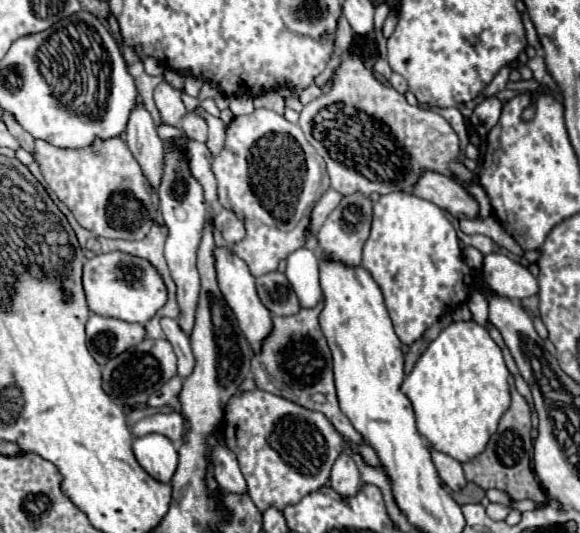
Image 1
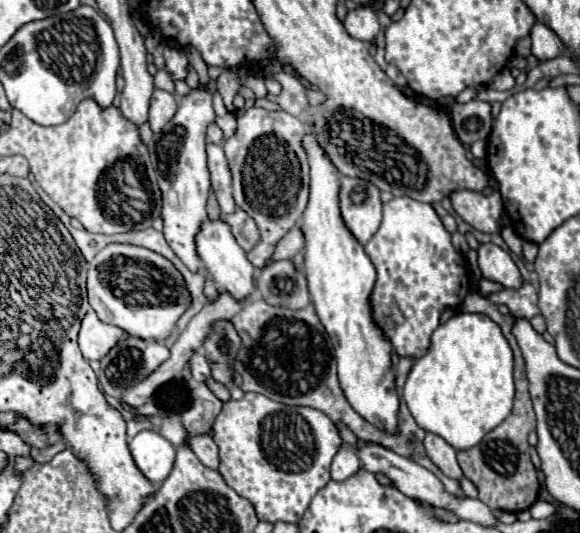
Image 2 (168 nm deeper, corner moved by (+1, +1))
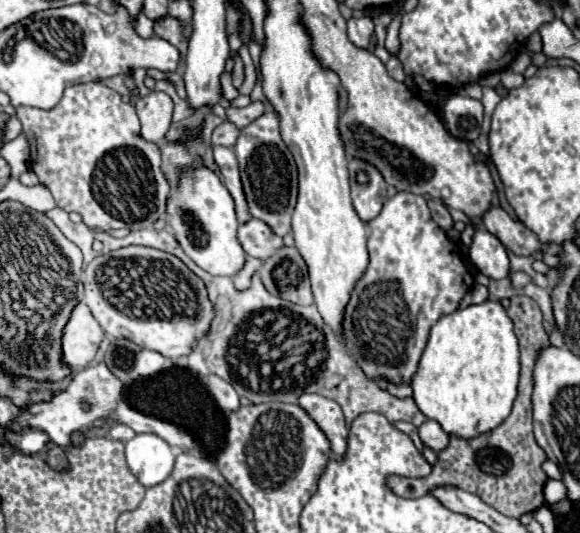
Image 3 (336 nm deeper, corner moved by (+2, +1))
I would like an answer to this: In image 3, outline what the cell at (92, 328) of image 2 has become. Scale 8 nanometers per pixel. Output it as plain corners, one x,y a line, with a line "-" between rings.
78,303
72,317
64,329
62,349
64,361
70,367
86,367
94,361
100,343
104,341
104,331
88,311
84,303

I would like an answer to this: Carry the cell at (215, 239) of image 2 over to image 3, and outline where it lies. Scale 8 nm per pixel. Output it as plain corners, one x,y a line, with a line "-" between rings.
198,167
190,173
184,173
180,185
170,193
168,213
178,243
198,267
212,275
226,277
236,275
244,267
246,255
236,239
238,221
234,213
234,201
216,173
206,167

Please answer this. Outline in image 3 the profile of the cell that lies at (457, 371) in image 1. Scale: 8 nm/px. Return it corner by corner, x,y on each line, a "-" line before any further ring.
484,301
444,315
430,331
412,391
418,409
440,423
448,435
474,439
496,429
512,409
520,375
518,339
498,301

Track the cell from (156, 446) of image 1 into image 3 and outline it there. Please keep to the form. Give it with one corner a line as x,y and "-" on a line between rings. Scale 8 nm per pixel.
142,433
126,443
126,463
144,487
154,487
170,475
174,453
158,435

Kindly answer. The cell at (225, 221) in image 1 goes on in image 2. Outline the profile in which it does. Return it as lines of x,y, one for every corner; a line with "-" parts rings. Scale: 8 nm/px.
237,209
233,215
225,215
223,219
231,225
231,231
233,231
237,243
245,251
251,251
259,243
259,229
257,229
255,221
245,211

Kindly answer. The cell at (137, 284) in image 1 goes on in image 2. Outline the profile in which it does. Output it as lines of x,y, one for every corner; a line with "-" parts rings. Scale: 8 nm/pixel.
107,245
103,251
99,251
87,267
87,293
89,293
89,305
103,323
121,327
125,333
133,337
153,341
167,339
179,317
191,305
191,293
177,267
163,255
137,245

